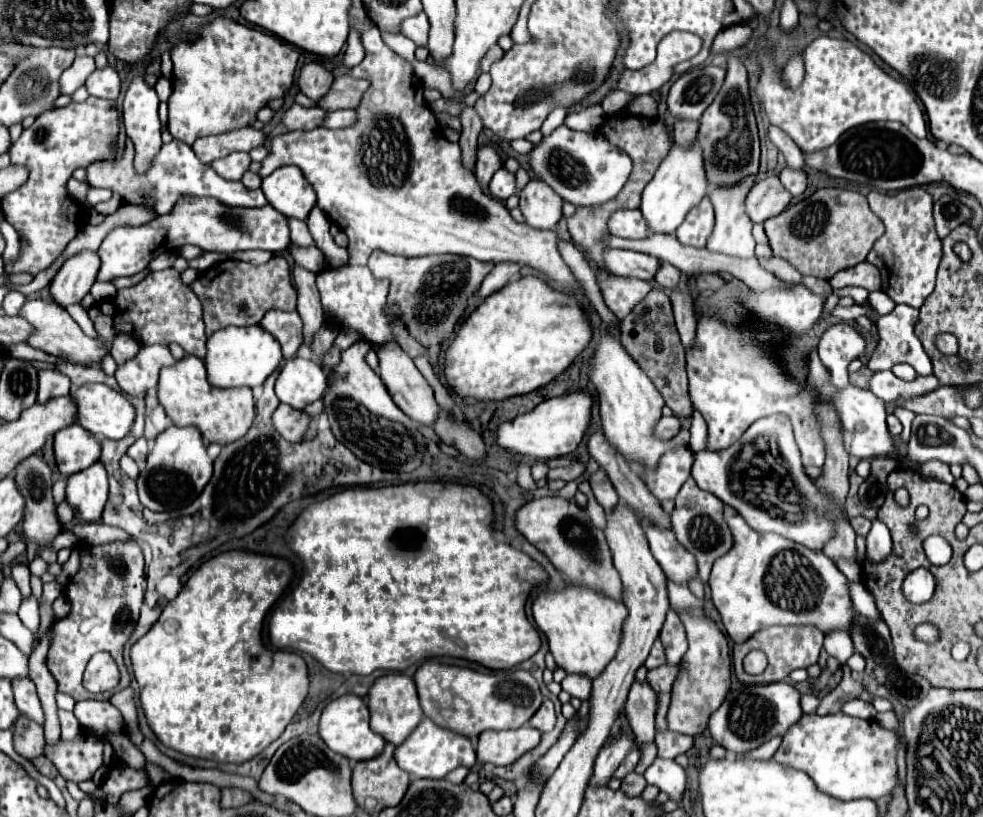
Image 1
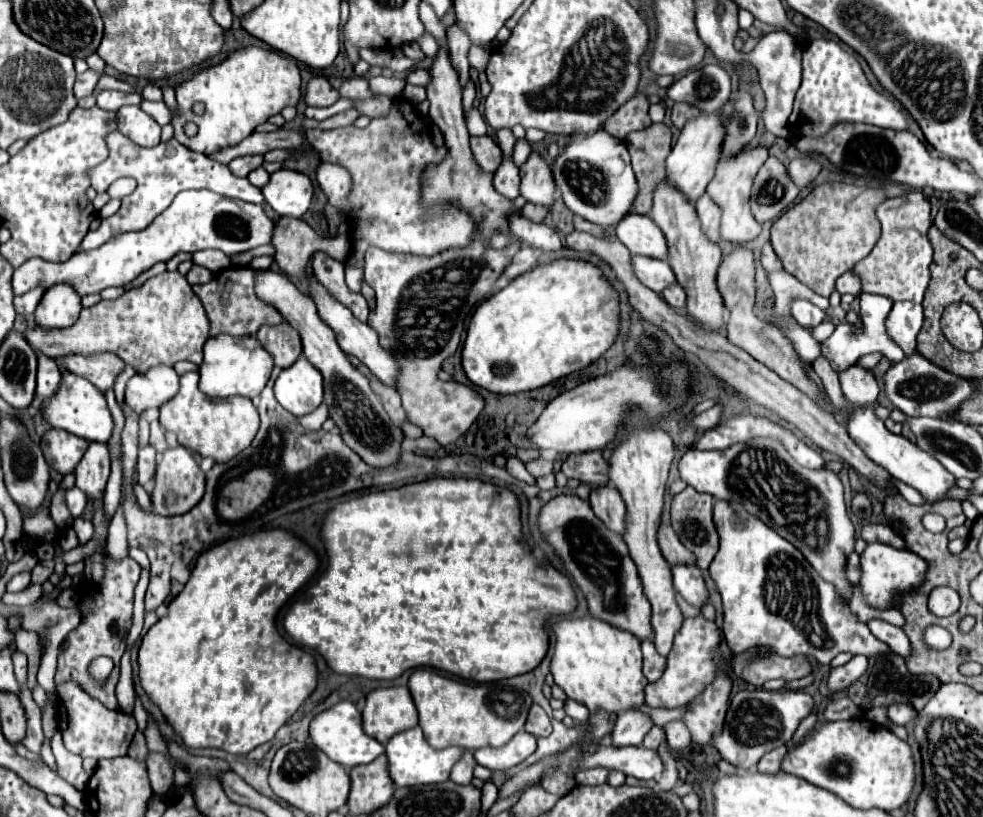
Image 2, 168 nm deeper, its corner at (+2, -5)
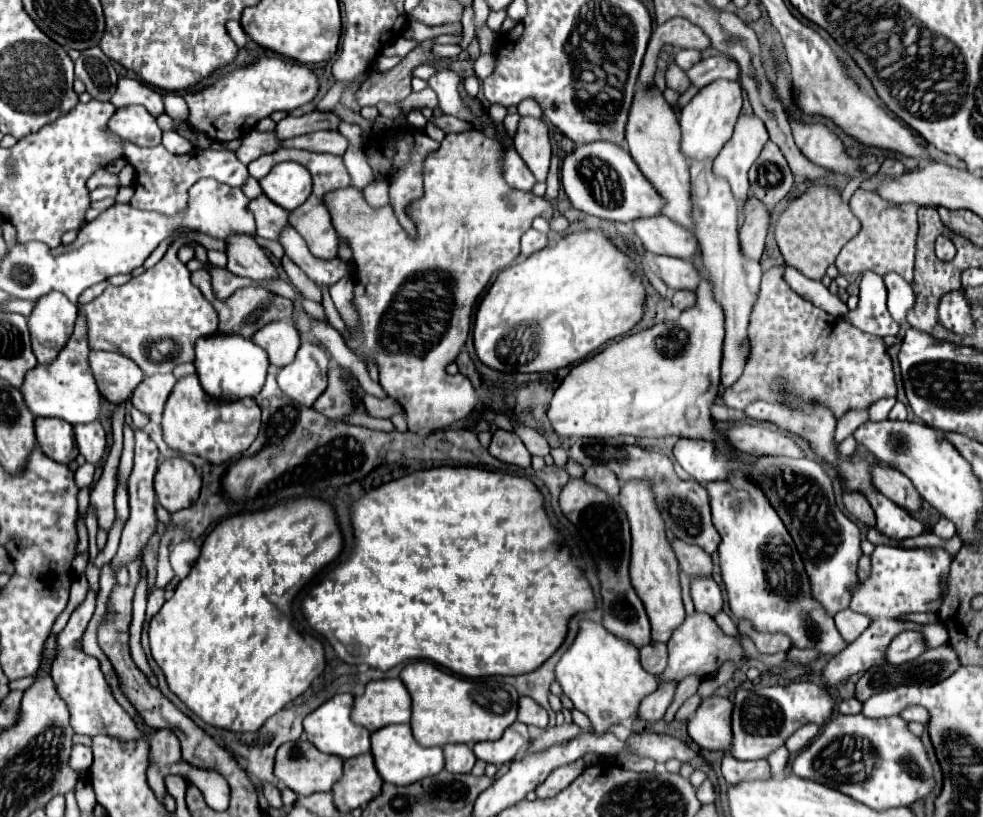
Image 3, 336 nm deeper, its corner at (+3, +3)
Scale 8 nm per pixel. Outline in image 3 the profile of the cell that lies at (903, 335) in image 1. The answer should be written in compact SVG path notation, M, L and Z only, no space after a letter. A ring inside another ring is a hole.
M896 273L884 275L884 283L888 289L888 311L898 323L902 323L906 319L906 311L914 305L914 291L908 281Z

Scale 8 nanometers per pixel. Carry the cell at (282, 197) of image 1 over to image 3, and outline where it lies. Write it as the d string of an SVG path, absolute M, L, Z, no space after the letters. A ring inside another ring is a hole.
M286 161L274 165L272 171L260 181L260 187L268 199L292 211L310 197L312 179L300 163Z

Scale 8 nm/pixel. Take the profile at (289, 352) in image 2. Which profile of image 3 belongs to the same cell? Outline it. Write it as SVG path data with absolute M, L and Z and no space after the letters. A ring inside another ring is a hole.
M290 319L274 321L268 327L262 327L252 341L268 353L268 359L276 359L276 363L282 363L282 367L294 361L300 347L300 335Z

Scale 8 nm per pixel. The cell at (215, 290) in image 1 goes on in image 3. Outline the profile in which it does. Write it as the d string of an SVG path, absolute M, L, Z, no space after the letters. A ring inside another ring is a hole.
M198 269L192 273L192 283L204 293L204 297L214 305L214 309L218 311L218 317L220 317L220 327L218 331L222 335L228 335L228 333L234 333L234 335L242 335L244 339L252 339L252 335L272 323L272 321L280 321L280 319L288 319L292 315L292 301L290 299L284 299L284 297L278 297L262 287L244 287L244 289L238 289L234 291L228 299L220 301L216 299L214 291L212 291L212 281L210 281L210 275L206 269Z

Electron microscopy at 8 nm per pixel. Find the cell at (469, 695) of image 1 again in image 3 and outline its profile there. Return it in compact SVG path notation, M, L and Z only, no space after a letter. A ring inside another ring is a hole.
M416 661L402 669L400 679L406 683L412 697L410 727L420 745L444 747L448 743L474 745L478 741L496 741L502 737L504 729L516 721L518 693L496 677L462 679L429 661Z

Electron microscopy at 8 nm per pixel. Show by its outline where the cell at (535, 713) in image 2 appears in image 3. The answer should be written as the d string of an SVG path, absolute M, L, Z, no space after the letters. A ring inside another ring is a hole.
M520 697L518 721L544 729L544 727L548 727L548 711L544 707L540 707L536 701L532 701L530 697Z

